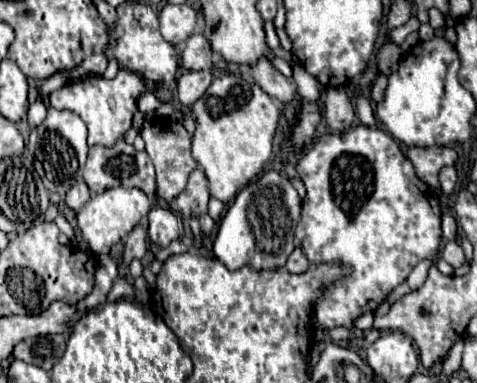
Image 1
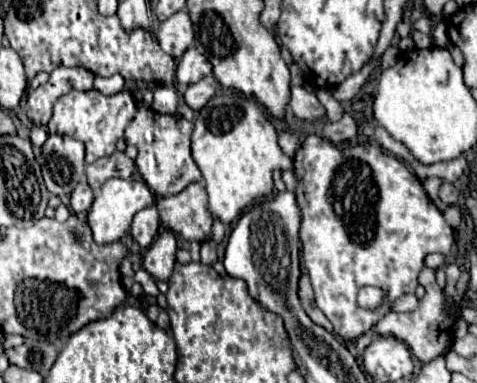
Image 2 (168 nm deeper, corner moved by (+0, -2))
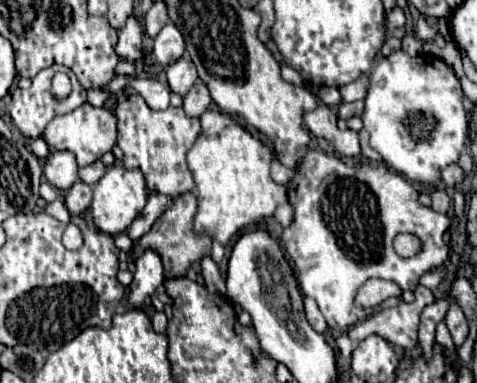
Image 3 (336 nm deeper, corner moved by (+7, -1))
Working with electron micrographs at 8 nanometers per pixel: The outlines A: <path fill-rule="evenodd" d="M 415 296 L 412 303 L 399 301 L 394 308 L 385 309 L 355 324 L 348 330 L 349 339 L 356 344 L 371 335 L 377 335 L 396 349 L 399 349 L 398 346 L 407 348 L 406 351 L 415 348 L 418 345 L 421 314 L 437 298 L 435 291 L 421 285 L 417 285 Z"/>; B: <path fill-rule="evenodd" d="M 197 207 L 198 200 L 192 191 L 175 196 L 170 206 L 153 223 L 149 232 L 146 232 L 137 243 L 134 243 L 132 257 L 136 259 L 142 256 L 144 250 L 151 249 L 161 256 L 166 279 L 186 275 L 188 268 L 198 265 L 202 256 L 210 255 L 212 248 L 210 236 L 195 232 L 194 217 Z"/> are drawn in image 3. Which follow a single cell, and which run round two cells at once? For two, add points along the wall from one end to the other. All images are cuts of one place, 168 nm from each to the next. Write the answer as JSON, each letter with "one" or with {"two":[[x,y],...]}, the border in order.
{"A":"one","B":"one"}

